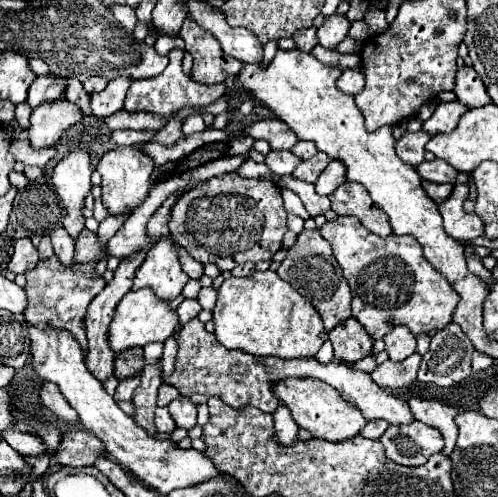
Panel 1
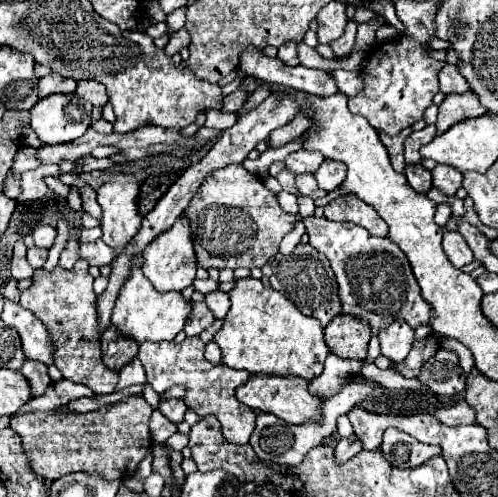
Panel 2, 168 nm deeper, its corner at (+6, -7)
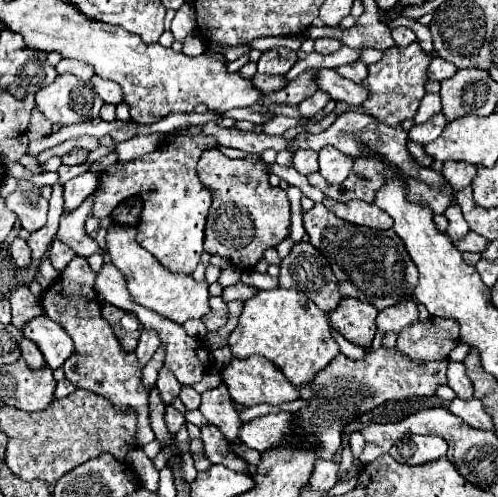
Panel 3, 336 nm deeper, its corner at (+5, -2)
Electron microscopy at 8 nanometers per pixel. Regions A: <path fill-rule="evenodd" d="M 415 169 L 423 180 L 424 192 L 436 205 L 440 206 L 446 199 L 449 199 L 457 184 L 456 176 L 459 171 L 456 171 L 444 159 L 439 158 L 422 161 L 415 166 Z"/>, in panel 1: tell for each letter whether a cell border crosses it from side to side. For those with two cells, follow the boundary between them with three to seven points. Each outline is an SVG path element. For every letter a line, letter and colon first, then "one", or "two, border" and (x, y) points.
A: two, border (423, 181), (451, 183), (454, 185)

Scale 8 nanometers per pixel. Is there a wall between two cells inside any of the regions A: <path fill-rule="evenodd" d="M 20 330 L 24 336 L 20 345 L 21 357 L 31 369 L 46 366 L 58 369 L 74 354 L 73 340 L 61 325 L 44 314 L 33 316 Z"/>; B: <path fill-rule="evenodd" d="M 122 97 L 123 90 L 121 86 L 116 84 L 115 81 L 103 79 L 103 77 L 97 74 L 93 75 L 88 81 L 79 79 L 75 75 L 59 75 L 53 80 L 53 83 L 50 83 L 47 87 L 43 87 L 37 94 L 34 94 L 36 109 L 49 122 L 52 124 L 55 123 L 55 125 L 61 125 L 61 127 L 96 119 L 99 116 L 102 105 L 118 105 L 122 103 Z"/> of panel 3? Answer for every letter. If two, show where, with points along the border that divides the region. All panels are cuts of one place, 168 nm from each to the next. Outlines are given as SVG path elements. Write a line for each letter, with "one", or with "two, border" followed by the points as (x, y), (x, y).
A: two, border (24, 338), (30, 339), (35, 344), (47, 365)
B: two, border (90, 80), (89, 82), (93, 90), (104, 103)

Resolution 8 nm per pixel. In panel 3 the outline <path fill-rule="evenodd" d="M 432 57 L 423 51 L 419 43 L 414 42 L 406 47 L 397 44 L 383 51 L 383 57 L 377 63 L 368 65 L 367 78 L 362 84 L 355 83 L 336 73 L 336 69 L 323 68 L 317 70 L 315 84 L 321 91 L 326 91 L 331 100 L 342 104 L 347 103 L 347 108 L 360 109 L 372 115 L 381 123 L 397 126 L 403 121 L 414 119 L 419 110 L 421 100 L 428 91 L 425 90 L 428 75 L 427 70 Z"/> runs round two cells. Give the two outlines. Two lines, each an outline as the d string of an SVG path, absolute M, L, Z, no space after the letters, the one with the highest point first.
M417 42L406 47L399 47L396 44L383 51L383 57L377 63L368 65L367 78L362 83L363 87L367 88L368 97L361 104L360 110L372 115L381 123L392 126L414 119L421 100L428 93L425 84L427 84L427 70L431 61L432 57L423 51Z
M323 68L317 70L315 84L321 91L326 91L331 100L342 104L347 103L347 108L360 109L361 104L367 99L367 88L363 84L355 83L336 73L336 69Z

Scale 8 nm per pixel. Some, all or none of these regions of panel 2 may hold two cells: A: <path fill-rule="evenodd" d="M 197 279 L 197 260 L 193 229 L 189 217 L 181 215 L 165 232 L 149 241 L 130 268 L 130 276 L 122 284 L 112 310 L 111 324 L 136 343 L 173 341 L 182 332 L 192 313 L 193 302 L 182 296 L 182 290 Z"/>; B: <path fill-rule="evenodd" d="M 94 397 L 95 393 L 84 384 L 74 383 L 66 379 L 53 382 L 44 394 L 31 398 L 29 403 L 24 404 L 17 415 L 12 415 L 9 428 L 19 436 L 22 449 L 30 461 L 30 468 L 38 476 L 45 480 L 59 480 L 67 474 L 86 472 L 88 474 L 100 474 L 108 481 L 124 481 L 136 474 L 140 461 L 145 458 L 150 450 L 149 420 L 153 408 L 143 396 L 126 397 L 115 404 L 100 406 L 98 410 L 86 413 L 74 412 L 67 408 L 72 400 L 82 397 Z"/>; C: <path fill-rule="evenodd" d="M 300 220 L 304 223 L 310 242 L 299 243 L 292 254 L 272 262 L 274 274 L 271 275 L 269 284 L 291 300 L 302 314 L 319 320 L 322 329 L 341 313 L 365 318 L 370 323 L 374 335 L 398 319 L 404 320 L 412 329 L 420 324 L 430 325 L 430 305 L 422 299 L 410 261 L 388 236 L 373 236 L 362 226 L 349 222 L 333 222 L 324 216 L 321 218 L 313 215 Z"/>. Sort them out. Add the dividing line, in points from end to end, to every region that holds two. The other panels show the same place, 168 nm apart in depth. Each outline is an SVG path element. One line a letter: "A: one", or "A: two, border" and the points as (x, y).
A: two, border (143, 253), (141, 269), (143, 275), (153, 287), (157, 291), (180, 291)
B: two, border (64, 407), (60, 406), (54, 409), (30, 410), (19, 413)
C: two, border (308, 243), (329, 262), (337, 284), (337, 295), (342, 312)

